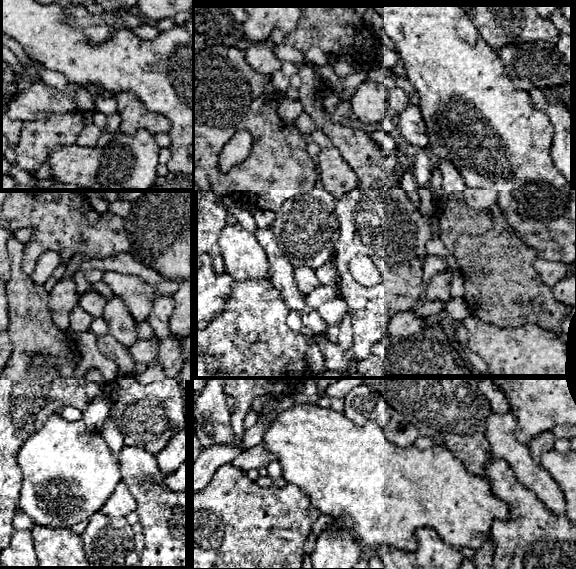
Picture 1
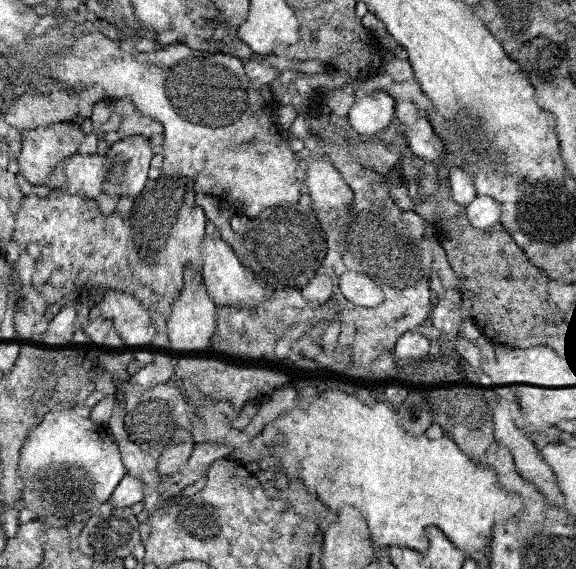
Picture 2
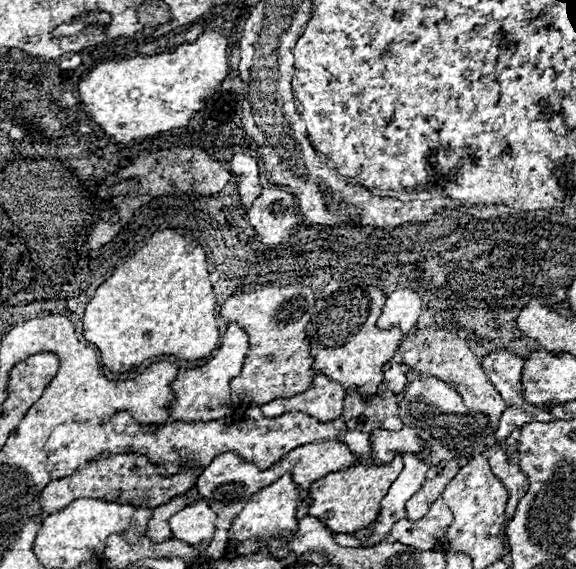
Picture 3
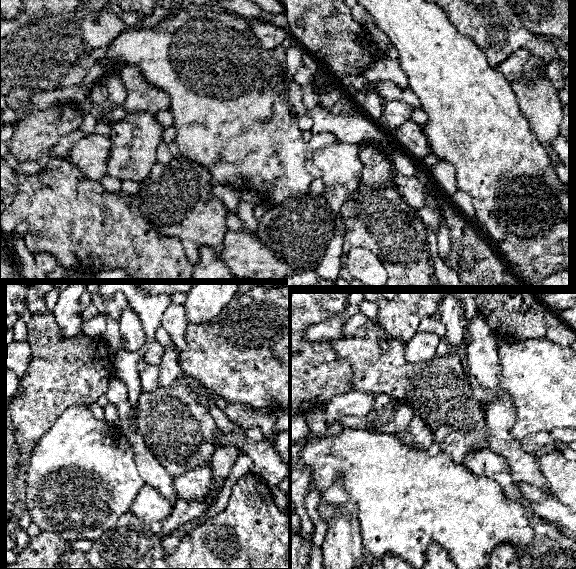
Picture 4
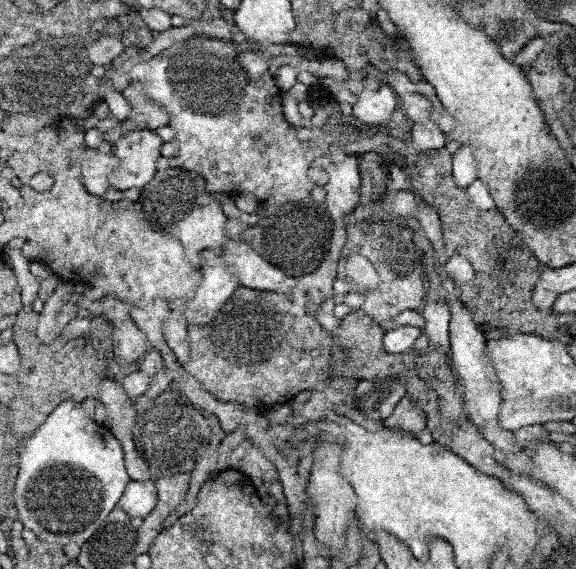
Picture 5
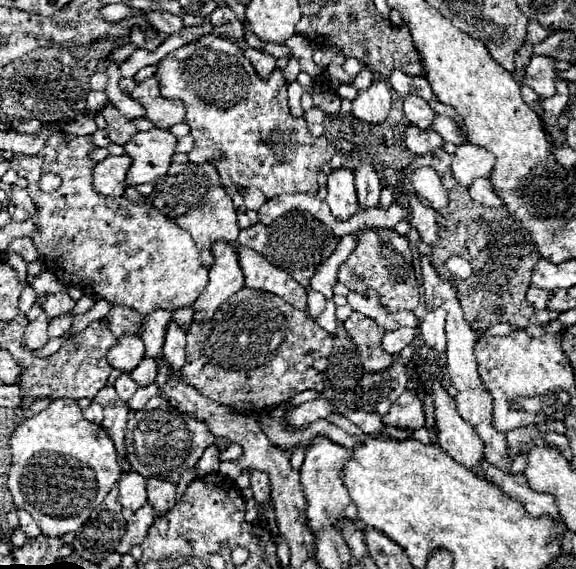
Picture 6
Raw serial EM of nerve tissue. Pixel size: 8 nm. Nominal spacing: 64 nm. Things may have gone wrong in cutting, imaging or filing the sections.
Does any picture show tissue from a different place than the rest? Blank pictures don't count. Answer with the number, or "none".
3

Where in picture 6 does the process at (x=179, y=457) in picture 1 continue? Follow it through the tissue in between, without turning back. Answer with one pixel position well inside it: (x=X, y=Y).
(x=161, y=492)

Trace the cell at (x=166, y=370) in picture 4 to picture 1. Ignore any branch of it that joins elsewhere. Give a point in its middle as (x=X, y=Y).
(x=169, y=355)

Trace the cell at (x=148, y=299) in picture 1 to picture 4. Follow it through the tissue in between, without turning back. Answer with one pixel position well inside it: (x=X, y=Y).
(x=150, y=309)

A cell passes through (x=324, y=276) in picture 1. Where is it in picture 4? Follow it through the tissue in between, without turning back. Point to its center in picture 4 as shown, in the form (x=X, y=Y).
(x=330, y=270)

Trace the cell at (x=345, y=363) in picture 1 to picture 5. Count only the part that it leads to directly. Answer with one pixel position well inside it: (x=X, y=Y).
(x=262, y=348)

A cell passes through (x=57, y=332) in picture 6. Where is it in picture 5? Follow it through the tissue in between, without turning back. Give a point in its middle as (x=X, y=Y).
(x=69, y=310)

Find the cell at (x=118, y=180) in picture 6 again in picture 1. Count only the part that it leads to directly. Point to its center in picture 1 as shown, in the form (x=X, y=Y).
(x=79, y=165)

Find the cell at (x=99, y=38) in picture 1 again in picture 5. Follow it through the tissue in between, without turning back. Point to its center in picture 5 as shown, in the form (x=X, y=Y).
(x=104, y=52)

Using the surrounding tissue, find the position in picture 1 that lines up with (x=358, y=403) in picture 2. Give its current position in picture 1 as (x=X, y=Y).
(x=349, y=421)

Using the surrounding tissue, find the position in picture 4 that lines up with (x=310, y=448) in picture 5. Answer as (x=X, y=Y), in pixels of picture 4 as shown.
(x=322, y=464)

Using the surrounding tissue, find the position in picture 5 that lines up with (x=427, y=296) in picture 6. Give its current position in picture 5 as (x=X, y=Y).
(x=430, y=295)

